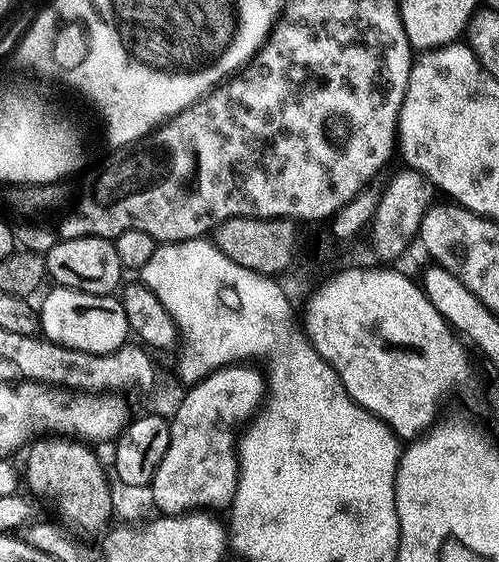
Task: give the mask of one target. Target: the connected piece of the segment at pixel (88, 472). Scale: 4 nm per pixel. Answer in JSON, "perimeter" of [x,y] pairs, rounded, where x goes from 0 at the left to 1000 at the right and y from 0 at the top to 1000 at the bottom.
{"perimeter":[[[138,774],[76,778],[82,779],[56,794],[58,808],[46,826],[46,849],[54,863],[74,877],[100,877],[122,897],[122,913],[140,936],[164,927],[174,940],[190,940],[194,927],[222,913],[222,856],[210,851],[210,835],[200,817],[178,801],[184,797],[168,783]]]}

